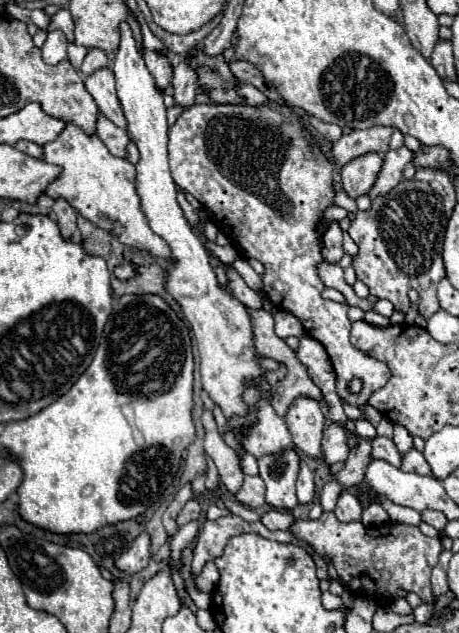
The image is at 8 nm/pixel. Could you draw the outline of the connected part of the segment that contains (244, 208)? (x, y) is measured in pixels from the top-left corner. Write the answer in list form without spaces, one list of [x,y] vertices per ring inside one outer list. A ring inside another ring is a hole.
[[[268,101],[266,105],[192,105],[188,107],[178,119],[176,125],[170,129],[168,141],[170,153],[170,171],[176,185],[190,195],[194,195],[208,211],[214,213],[214,223],[220,225],[218,229],[234,239],[232,243],[240,249],[242,255],[248,259],[258,259],[264,265],[264,293],[266,297],[282,311],[292,313],[300,319],[304,329],[320,341],[332,361],[336,371],[336,389],[342,401],[362,407],[368,397],[384,387],[390,379],[390,369],[384,361],[366,355],[364,351],[356,349],[350,343],[350,319],[346,315],[346,303],[334,303],[322,297],[324,283],[318,277],[316,269],[324,261],[322,259],[322,233],[318,231],[318,223],[326,207],[332,205],[336,195],[334,183],[334,163],[322,155],[320,149],[314,147],[314,139],[310,131],[302,125],[302,117],[296,115],[290,105],[282,105],[276,101]],[[252,131],[264,133],[264,137],[252,135]],[[352,379],[362,381],[360,393],[352,393],[348,389]]]

